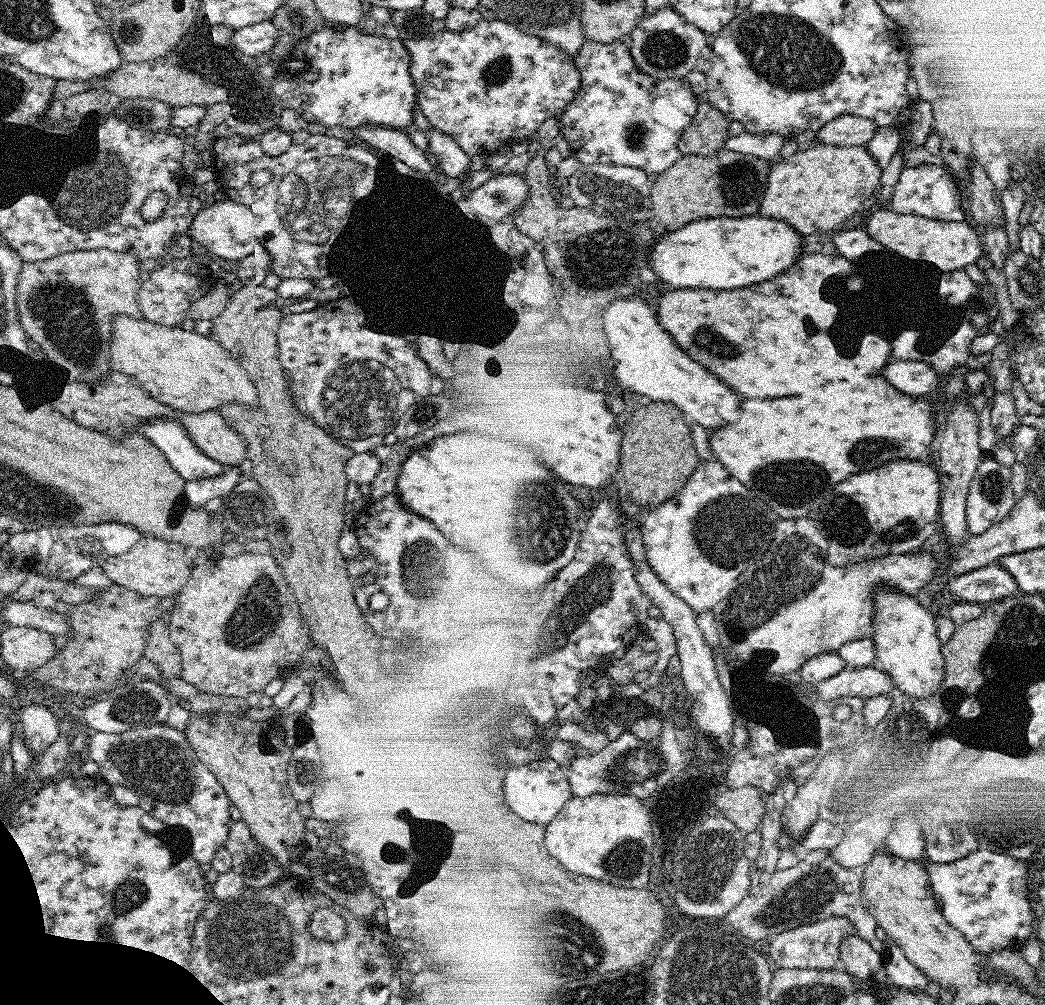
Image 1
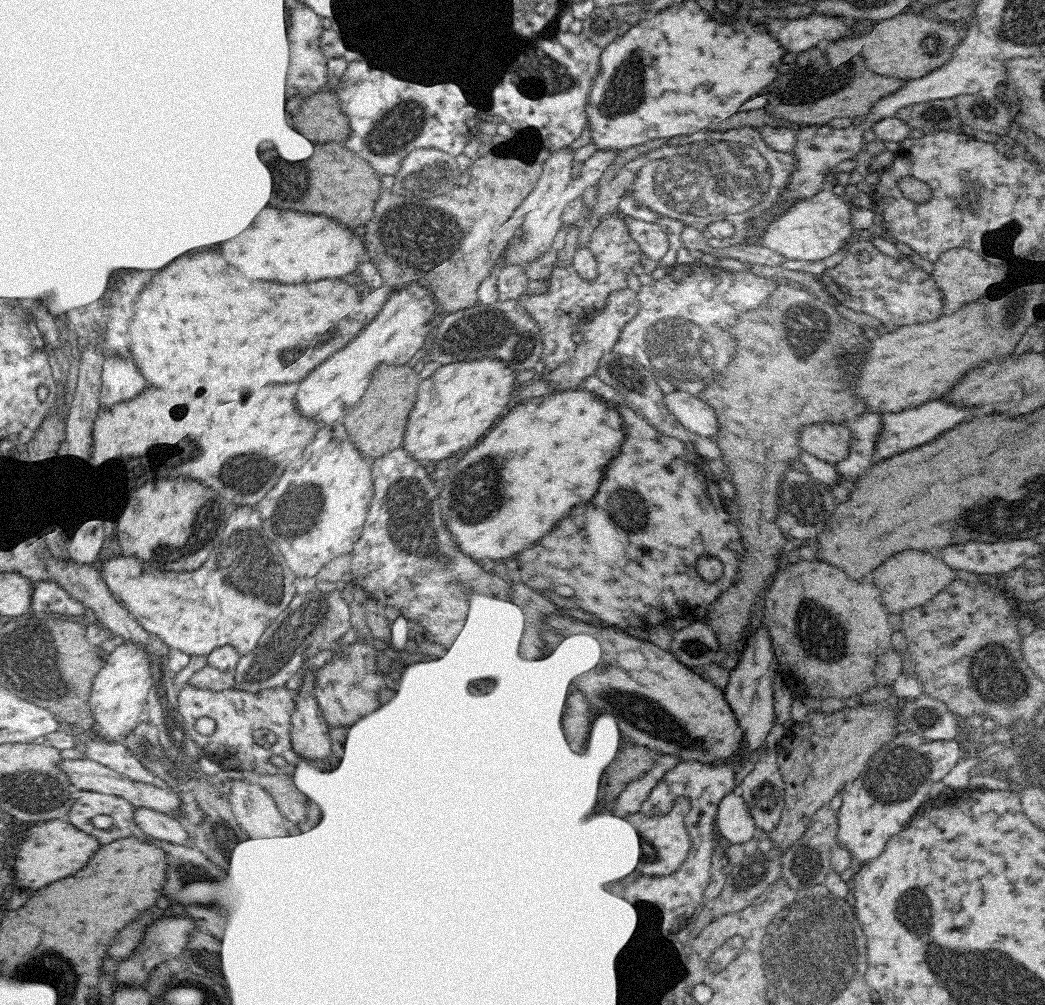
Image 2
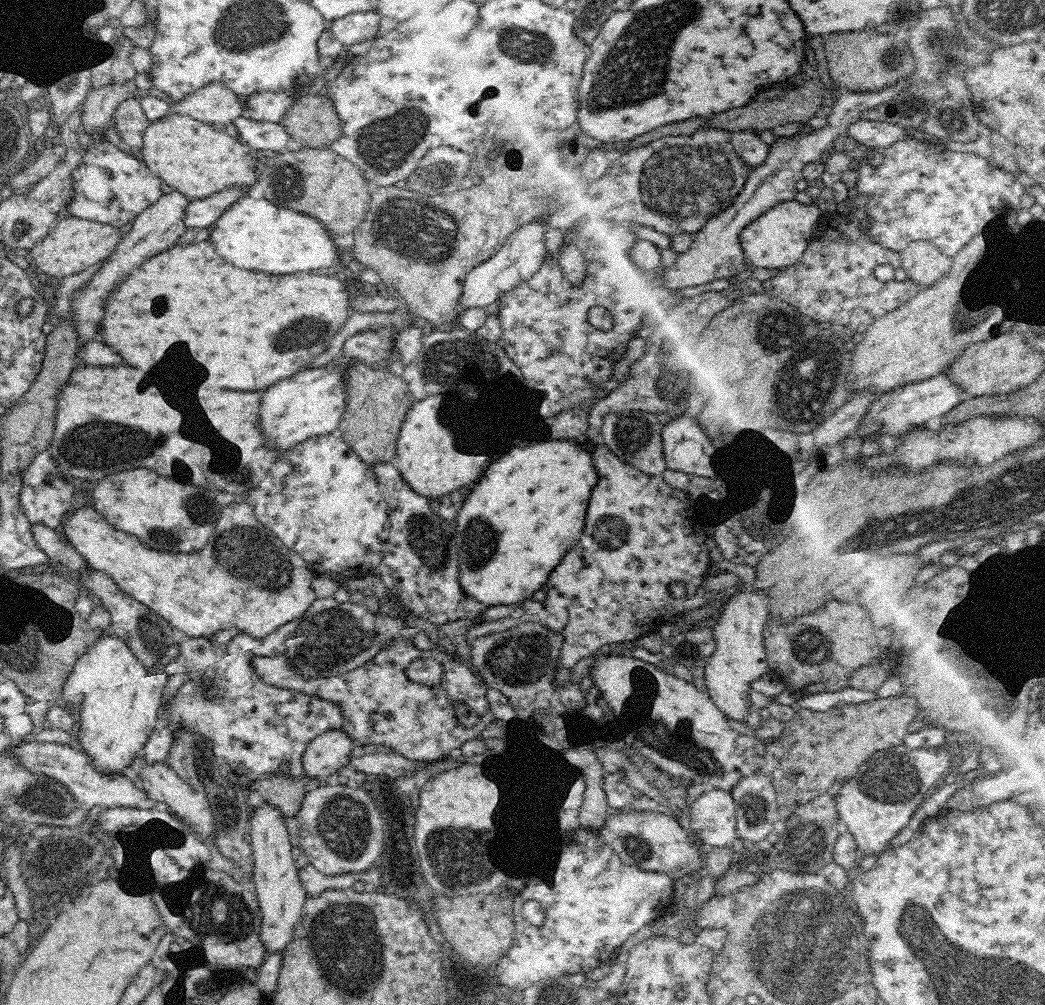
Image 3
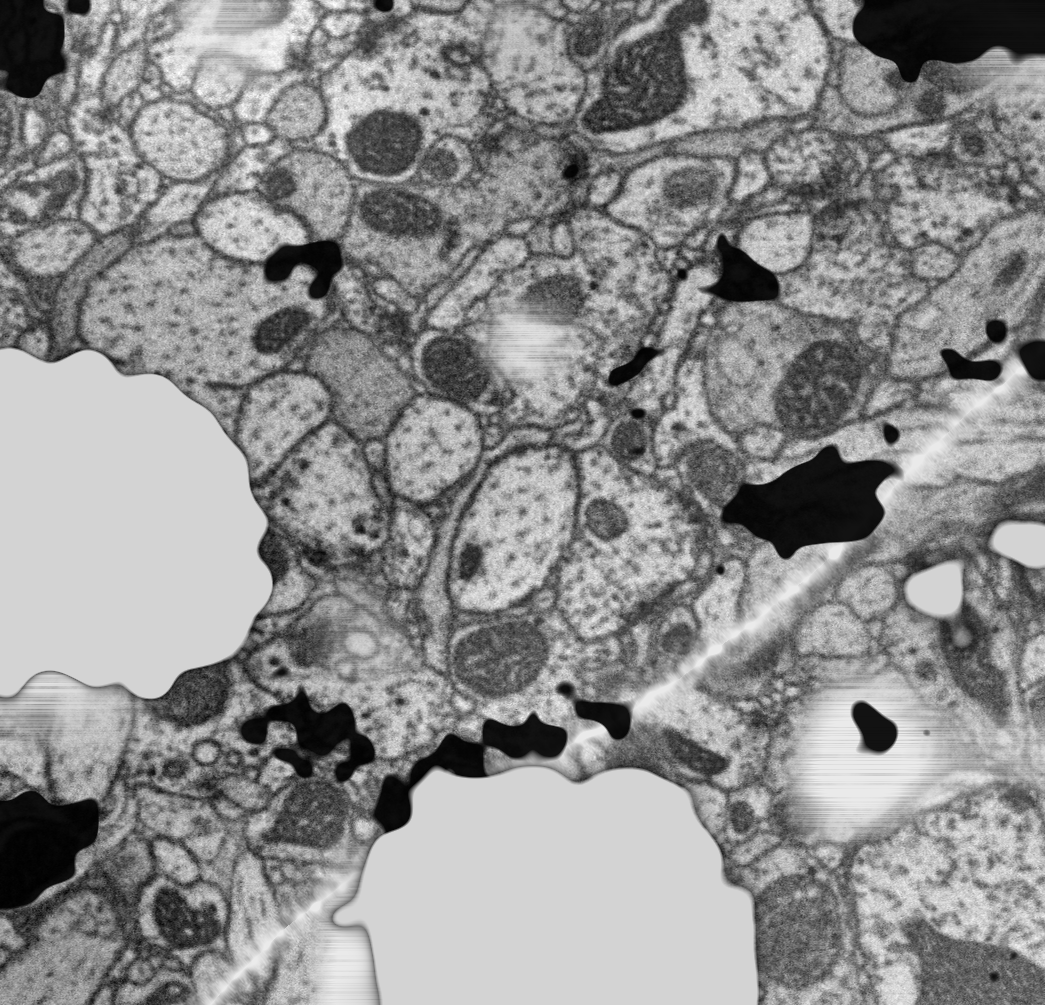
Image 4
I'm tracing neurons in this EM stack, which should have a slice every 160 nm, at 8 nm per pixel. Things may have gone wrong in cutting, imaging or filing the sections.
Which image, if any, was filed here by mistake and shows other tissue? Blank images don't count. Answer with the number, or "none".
none

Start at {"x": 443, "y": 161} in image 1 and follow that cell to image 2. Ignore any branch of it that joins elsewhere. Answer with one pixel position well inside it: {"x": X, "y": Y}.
{"x": 542, "y": 223}

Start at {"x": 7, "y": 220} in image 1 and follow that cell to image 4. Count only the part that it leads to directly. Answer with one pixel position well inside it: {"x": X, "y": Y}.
{"x": 938, "y": 200}

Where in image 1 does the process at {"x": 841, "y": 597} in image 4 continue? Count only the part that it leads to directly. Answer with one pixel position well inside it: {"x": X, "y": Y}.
{"x": 157, "y": 567}

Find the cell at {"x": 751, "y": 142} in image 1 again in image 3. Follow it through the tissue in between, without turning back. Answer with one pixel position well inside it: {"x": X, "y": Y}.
{"x": 257, "y": 135}

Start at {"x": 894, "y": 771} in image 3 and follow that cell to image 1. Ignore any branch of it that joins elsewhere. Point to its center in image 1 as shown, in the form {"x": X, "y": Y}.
{"x": 157, "y": 764}

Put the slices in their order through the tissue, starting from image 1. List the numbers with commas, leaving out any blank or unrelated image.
1, 2, 3, 4

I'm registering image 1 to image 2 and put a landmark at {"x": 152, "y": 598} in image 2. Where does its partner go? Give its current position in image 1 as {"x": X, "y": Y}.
{"x": 898, "y": 580}

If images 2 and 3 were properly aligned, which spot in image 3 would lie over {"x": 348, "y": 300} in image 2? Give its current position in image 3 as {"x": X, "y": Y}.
{"x": 353, "y": 298}

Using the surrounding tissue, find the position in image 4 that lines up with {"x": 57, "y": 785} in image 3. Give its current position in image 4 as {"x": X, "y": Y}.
{"x": 35, "y": 785}

